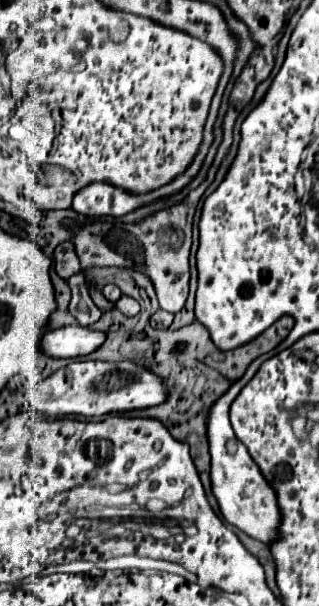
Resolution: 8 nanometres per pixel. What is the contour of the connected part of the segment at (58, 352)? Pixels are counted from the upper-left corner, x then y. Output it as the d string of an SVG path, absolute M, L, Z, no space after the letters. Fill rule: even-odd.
M68 326L46 332L42 338L42 350L52 358L78 358L98 350L104 340L106 332L96 332L84 326Z

